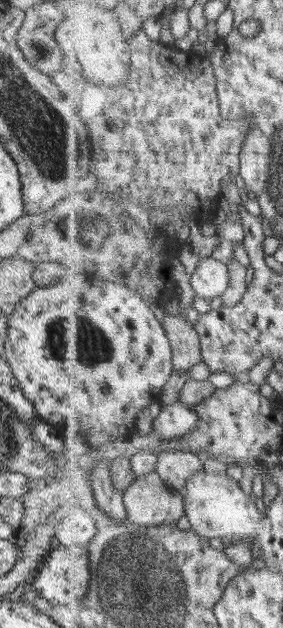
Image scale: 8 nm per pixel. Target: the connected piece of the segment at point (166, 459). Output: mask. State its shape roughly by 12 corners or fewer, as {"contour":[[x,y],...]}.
{"contour":[[162,452],[156,474],[172,488],[185,490],[203,470],[191,452]]}

